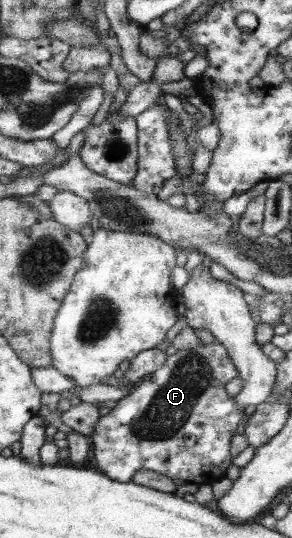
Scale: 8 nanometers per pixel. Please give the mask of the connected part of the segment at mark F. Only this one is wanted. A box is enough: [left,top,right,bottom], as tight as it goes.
[89,339,245,485]

